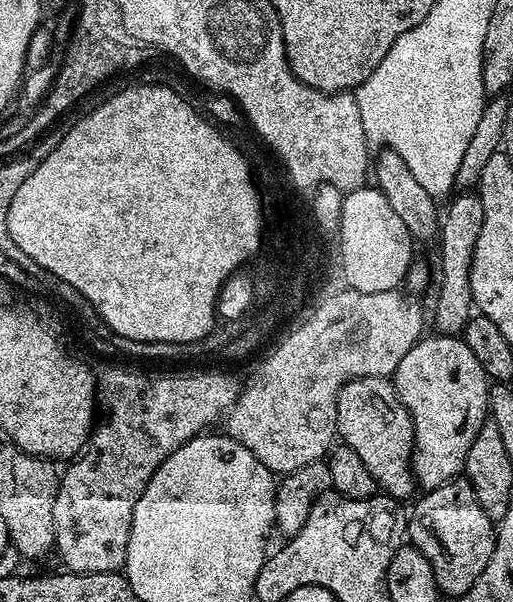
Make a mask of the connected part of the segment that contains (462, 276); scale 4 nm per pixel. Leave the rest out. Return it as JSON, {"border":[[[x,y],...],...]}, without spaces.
{"border":[[[463,191],[458,195],[460,197],[452,196],[446,202],[448,203],[447,214],[445,212],[442,214],[437,238],[439,298],[435,301],[435,325],[439,328],[436,330],[443,335],[462,334],[463,328],[473,316],[471,264],[473,263],[473,251],[477,247],[477,235],[481,235],[481,223],[485,223],[485,207],[481,207],[478,192]]]}

